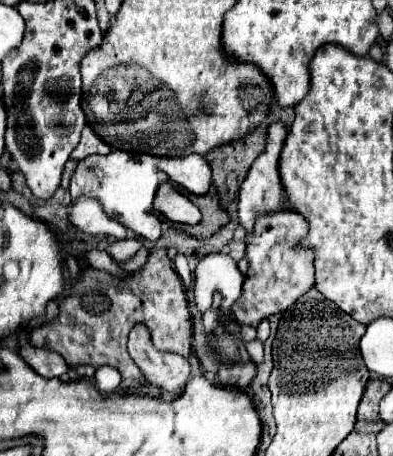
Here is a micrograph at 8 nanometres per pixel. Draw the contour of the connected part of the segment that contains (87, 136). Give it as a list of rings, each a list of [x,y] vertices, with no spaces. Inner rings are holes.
[[[85,125],[83,127],[83,131],[81,131],[81,141],[79,141],[79,145],[75,147],[75,151],[73,151],[73,159],[77,159],[77,161],[81,161],[81,159],[85,159],[87,155],[93,155],[93,153],[99,153],[99,155],[107,155],[111,151],[111,147],[105,143],[105,141],[101,141],[101,137],[89,127],[89,125]]]

